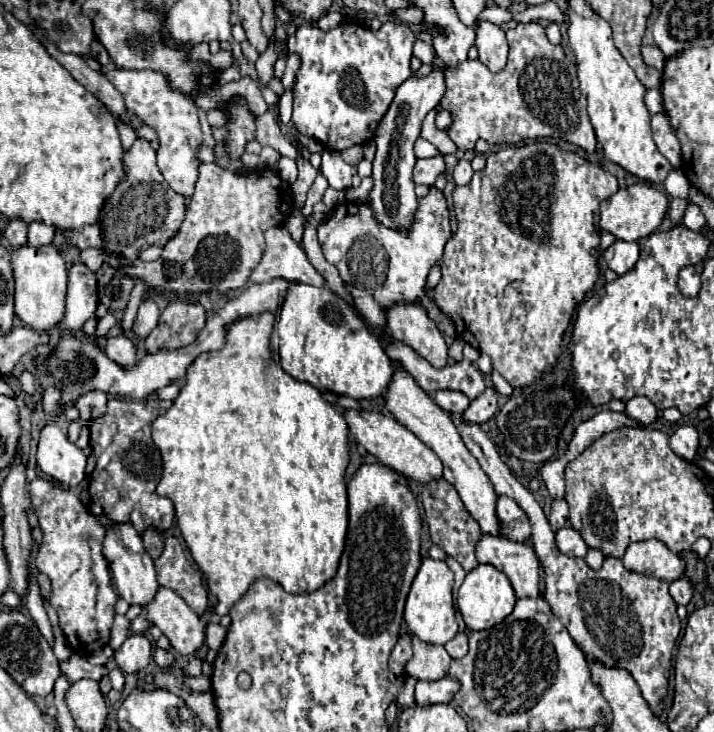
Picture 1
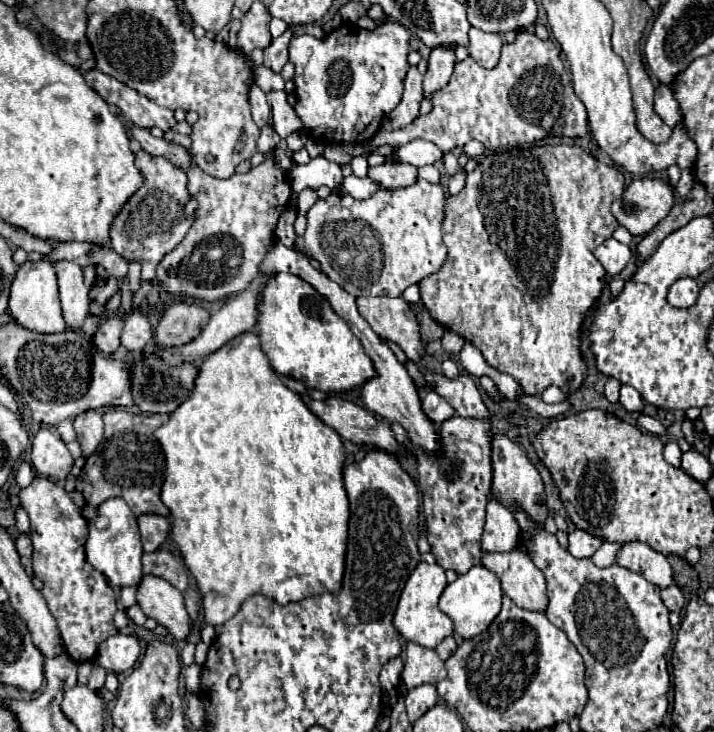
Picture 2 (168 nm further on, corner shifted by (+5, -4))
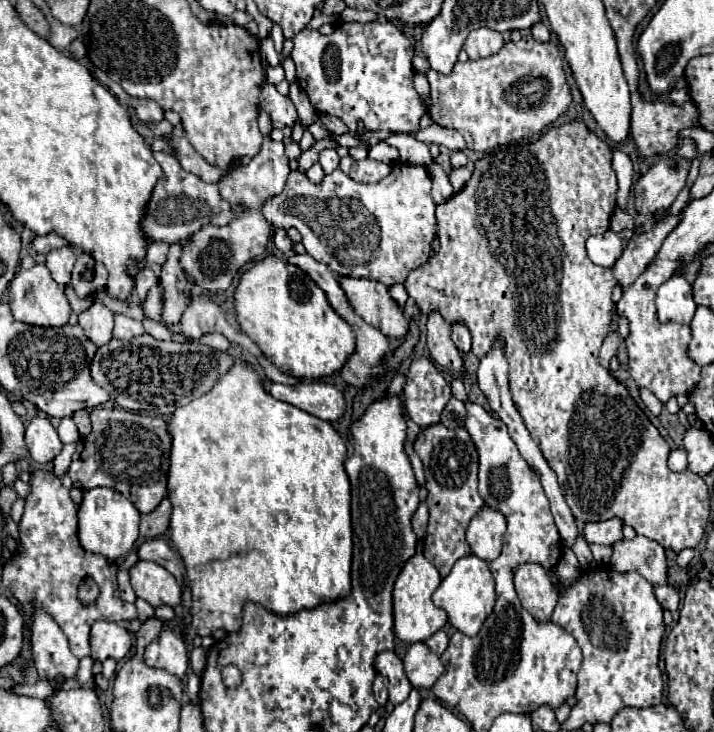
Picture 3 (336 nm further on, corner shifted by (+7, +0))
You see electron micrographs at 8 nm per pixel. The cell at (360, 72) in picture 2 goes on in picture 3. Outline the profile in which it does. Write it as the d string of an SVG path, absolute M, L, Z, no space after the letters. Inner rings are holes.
M341 23L331 35L321 35L315 29L303 29L293 37L291 59L297 67L297 81L307 93L313 109L317 113L327 113L339 117L349 131L355 135L359 127L365 127L363 137L369 145L379 143L395 131L417 133L419 121L427 113L417 91L413 89L413 43L393 25L393 23Z

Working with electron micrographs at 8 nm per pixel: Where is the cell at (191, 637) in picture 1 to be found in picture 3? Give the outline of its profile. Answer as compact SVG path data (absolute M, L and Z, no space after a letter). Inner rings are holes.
M139 561L131 571L131 587L135 595L153 607L169 605L177 607L181 603L181 589L175 577L153 561Z

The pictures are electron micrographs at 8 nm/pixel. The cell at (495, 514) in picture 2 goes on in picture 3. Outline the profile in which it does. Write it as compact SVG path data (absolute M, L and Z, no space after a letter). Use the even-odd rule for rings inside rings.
M483 505L481 511L469 523L467 543L471 545L471 551L479 559L493 561L501 553L505 529L507 529L507 519L499 511Z

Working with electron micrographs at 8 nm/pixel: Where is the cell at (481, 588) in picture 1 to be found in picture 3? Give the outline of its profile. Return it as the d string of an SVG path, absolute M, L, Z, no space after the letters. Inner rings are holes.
M467 555L467 557L459 559L453 565L451 573L441 581L441 585L433 593L433 603L447 611L449 623L455 629L459 629L461 633L465 633L469 637L475 637L479 633L483 621L491 615L493 605L495 605L495 581L489 571L489 563L475 555Z

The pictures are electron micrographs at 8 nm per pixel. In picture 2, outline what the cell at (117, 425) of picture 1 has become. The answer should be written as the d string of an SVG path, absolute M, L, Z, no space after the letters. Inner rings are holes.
M111 407L103 413L105 437L97 451L87 457L85 467L75 479L77 491L83 493L91 507L97 507L109 497L119 495L139 517L145 513L169 515L169 509L161 501L161 487L165 479L165 455L157 443L153 431L169 421L169 415L145 415L127 413L123 409Z

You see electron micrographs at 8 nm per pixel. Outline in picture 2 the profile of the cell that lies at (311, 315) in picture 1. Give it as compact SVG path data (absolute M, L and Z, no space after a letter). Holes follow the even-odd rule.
M277 273L267 279L259 291L255 327L271 367L279 375L303 381L307 387L325 393L345 393L377 375L349 325L331 309L323 295L293 273Z

